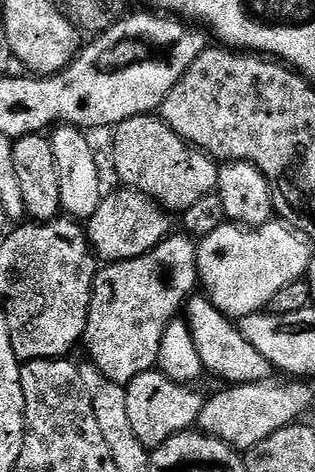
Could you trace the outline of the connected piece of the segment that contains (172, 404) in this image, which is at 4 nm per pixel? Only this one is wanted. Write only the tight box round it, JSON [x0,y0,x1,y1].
[126,368,204,448]

